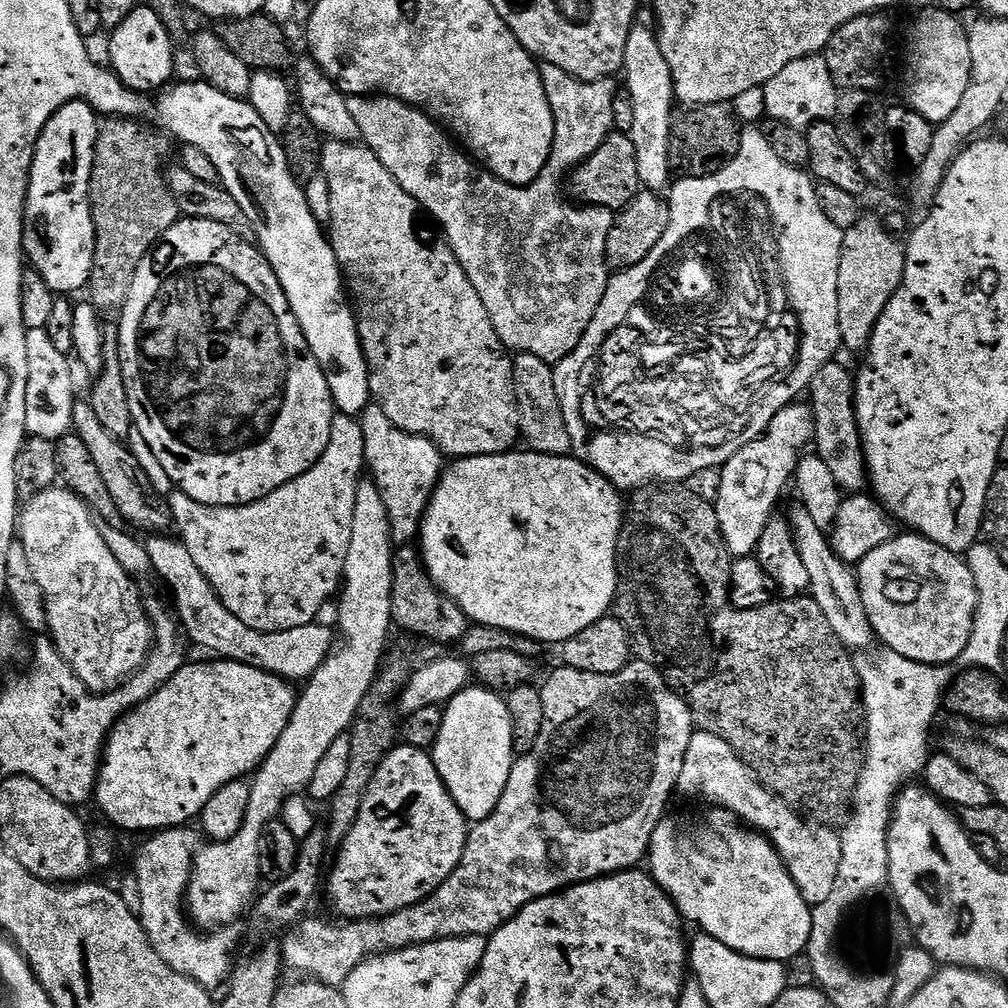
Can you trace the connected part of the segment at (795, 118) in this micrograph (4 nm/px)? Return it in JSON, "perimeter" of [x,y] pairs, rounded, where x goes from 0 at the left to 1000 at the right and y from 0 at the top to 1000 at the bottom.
{"perimeter":[[[813,54],[784,62],[784,65],[768,73],[768,77],[758,84],[756,94],[758,107],[762,110],[761,118],[771,119],[780,125],[800,129],[805,123],[824,120],[829,114],[831,84],[823,73],[823,65]]]}

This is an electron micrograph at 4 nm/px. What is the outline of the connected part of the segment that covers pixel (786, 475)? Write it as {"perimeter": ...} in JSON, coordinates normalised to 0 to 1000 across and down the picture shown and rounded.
{"perimeter":[[[787,399],[781,401],[776,407],[772,407],[772,412],[768,414],[768,419],[760,423],[760,427],[754,434],[744,438],[732,447],[728,453],[724,454],[717,463],[713,465],[714,485],[708,491],[710,509],[712,510],[712,522],[716,526],[716,534],[722,543],[722,549],[727,552],[744,552],[749,549],[752,542],[752,534],[756,534],[756,526],[760,526],[760,518],[771,507],[770,499],[774,496],[774,491],[778,488],[778,483],[783,483],[784,477],[790,470],[790,459],[793,458],[796,446],[807,439],[808,437],[808,415],[806,406],[801,400]]]}

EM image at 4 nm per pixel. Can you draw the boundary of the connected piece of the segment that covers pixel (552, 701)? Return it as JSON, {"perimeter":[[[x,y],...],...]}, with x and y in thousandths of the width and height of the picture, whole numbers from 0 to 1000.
{"perimeter":[[[631,655],[624,657],[613,669],[598,671],[597,669],[585,669],[577,665],[569,665],[563,661],[556,661],[553,667],[544,671],[544,676],[536,683],[538,688],[538,728],[534,728],[534,736],[530,736],[530,744],[526,744],[521,750],[515,751],[509,757],[506,764],[506,776],[502,776],[502,784],[498,784],[498,792],[494,800],[490,800],[488,807],[478,814],[475,814],[465,824],[462,843],[454,855],[454,859],[419,895],[415,895],[406,901],[400,901],[398,905],[392,905],[386,909],[375,909],[371,913],[341,913],[334,915],[329,913],[306,913],[299,912],[281,926],[280,932],[280,956],[283,961],[290,964],[298,964],[299,969],[309,970],[327,977],[328,980],[337,980],[351,966],[351,962],[360,952],[370,948],[376,948],[386,942],[403,940],[411,937],[422,937],[428,933],[441,933],[442,931],[458,931],[459,929],[482,929],[493,925],[498,918],[506,915],[526,895],[530,895],[539,889],[549,889],[551,885],[558,885],[569,877],[580,877],[582,873],[592,873],[595,869],[605,869],[608,865],[621,865],[632,860],[631,857],[640,852],[643,840],[647,834],[647,828],[655,814],[660,813],[659,801],[663,798],[667,786],[672,783],[671,776],[677,766],[677,756],[681,752],[681,744],[685,740],[685,732],[688,725],[688,711],[687,703],[683,701],[683,695],[667,682],[659,673],[659,668],[654,663],[645,661],[641,657]]]}

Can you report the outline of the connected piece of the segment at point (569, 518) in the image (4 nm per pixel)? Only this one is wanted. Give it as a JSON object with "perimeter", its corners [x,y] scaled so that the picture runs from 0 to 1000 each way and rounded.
{"perimeter":[[[509,446],[493,452],[462,452],[452,454],[437,470],[433,485],[429,487],[423,503],[420,505],[421,517],[417,520],[417,540],[415,547],[421,553],[421,563],[425,571],[441,587],[460,608],[468,619],[481,619],[494,625],[509,627],[527,635],[536,636],[537,640],[559,640],[560,636],[569,633],[573,625],[581,625],[589,617],[604,610],[611,594],[611,539],[621,519],[621,500],[615,493],[614,484],[591,468],[578,455],[570,451],[547,452],[527,446]]]}

